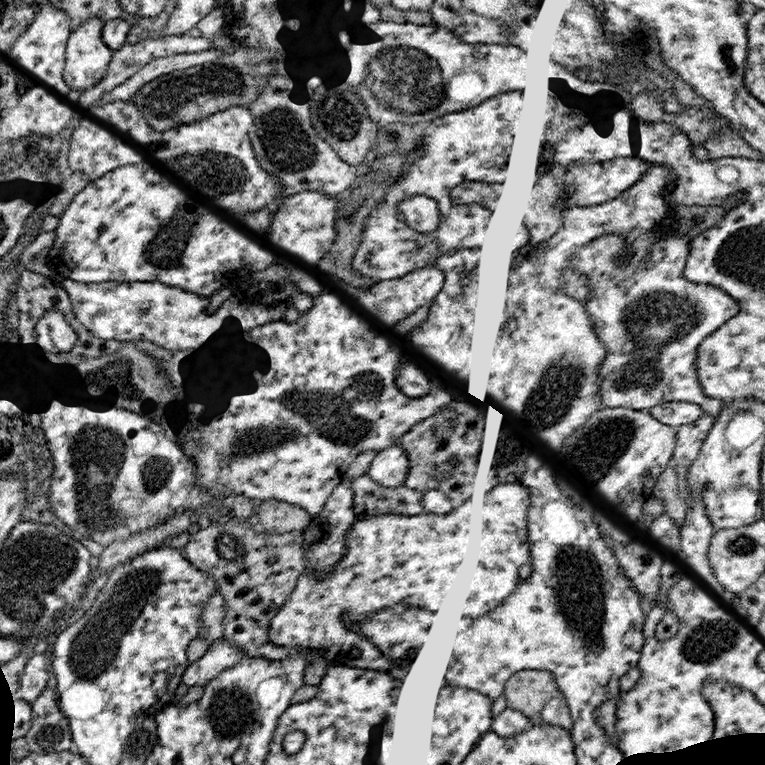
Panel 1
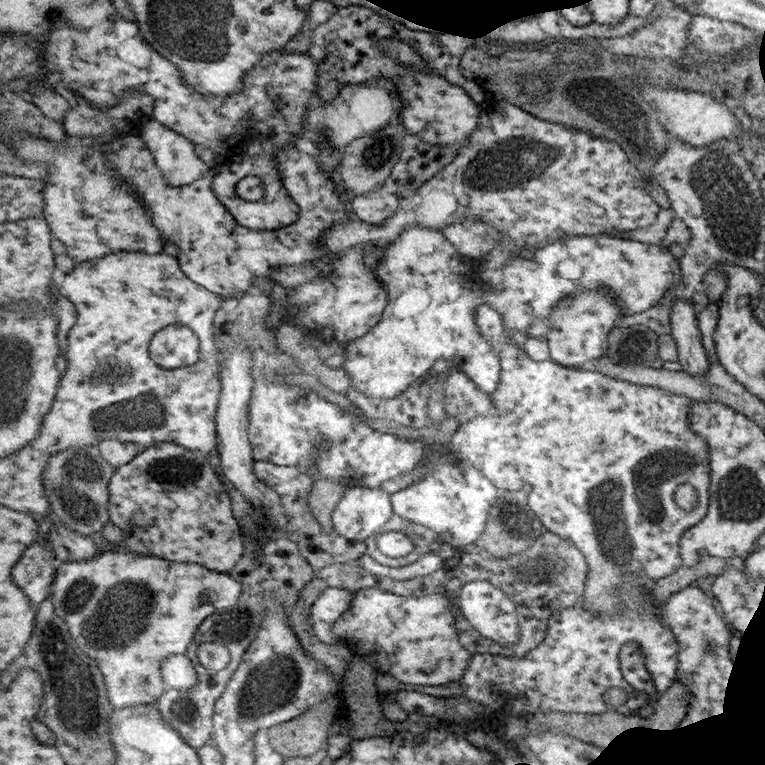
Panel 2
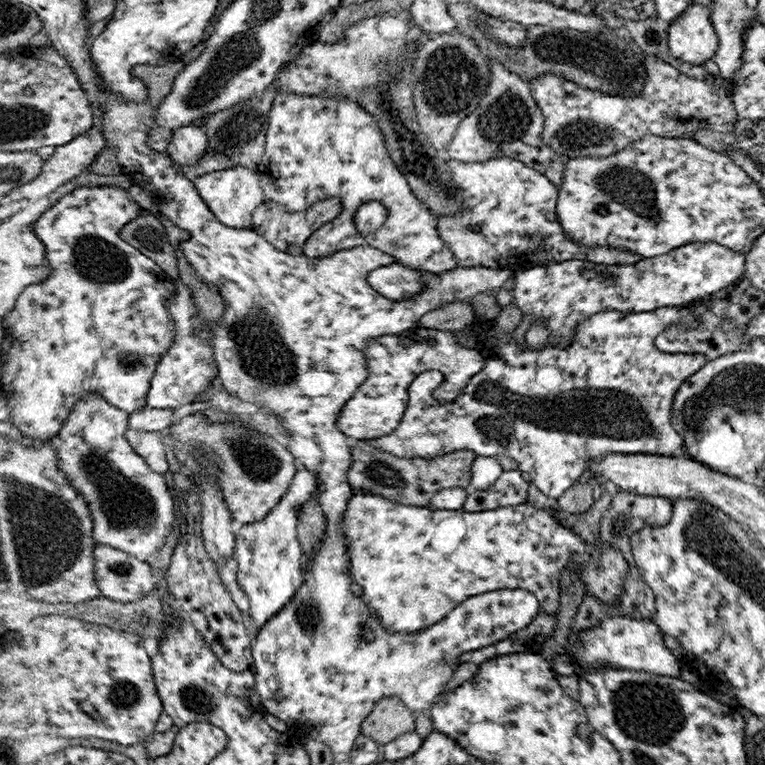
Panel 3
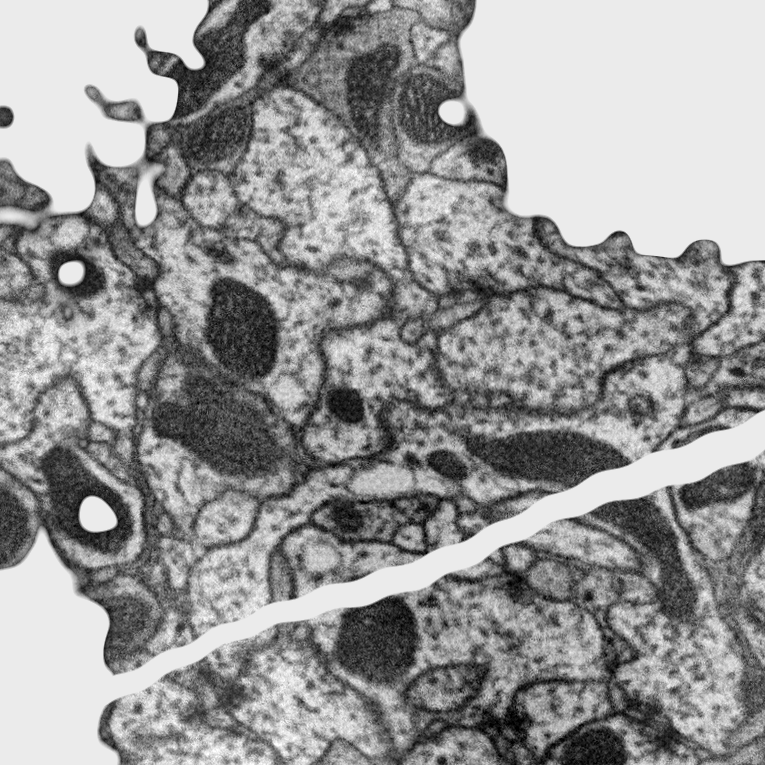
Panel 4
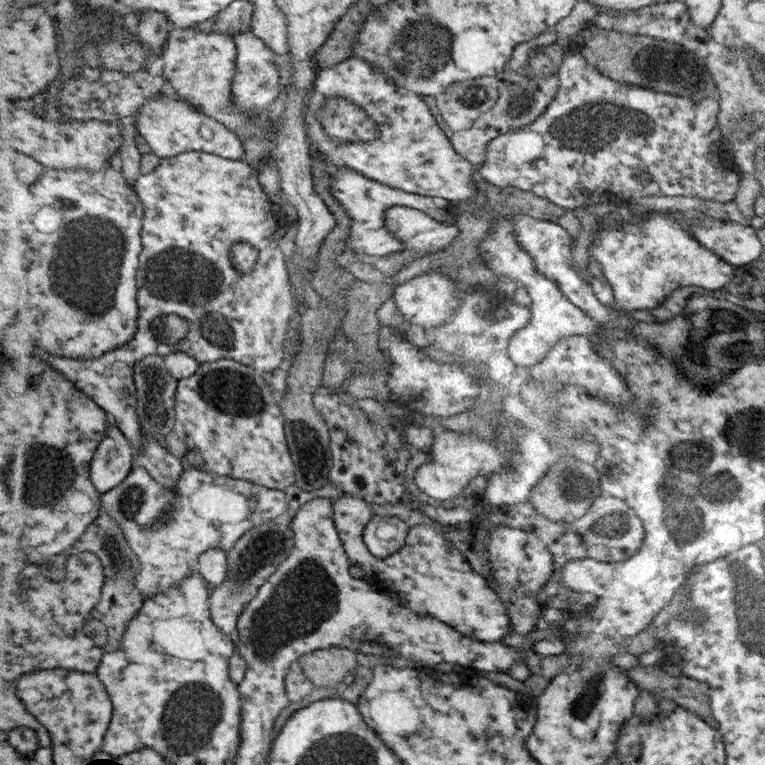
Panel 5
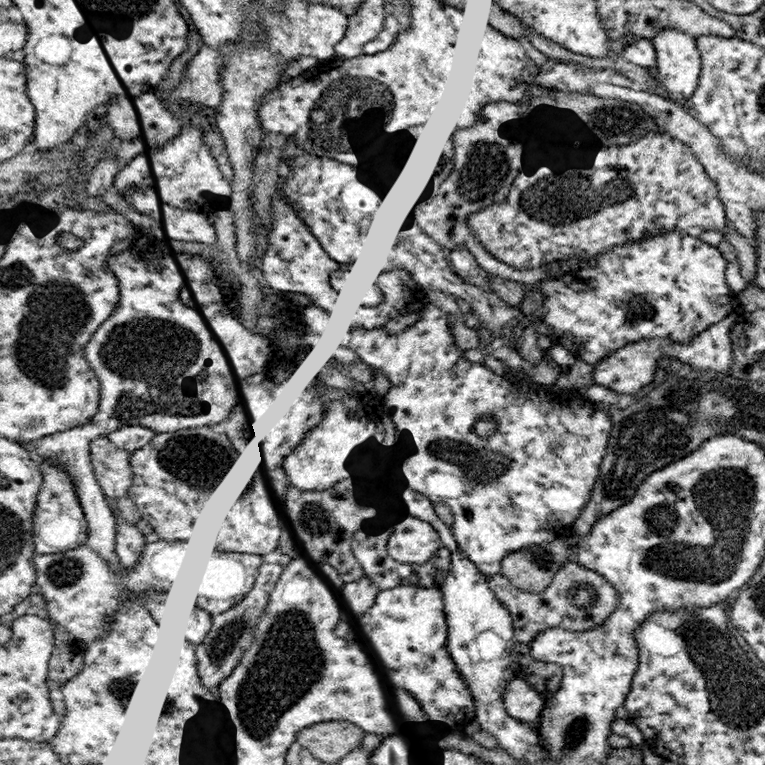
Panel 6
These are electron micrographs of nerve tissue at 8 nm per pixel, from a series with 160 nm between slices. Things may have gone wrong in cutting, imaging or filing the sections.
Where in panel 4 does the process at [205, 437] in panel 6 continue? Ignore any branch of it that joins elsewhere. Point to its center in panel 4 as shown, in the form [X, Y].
[231, 517]

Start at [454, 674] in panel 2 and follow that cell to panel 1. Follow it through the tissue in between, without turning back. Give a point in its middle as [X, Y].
[452, 561]

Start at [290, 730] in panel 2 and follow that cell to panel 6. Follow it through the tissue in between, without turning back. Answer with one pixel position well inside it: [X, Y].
[331, 742]

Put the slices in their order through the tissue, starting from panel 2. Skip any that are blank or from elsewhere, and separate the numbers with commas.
2, 5, 6, 1, 3, 4

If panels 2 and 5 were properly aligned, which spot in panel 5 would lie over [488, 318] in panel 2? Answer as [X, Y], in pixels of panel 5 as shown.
[559, 259]

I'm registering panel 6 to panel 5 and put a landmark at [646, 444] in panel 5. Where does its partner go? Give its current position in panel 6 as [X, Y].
[604, 507]

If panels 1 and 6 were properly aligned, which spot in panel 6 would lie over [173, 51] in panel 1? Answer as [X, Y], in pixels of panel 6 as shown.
[596, 80]

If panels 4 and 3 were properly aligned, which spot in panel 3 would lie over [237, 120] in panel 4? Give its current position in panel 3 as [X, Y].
[260, 117]

